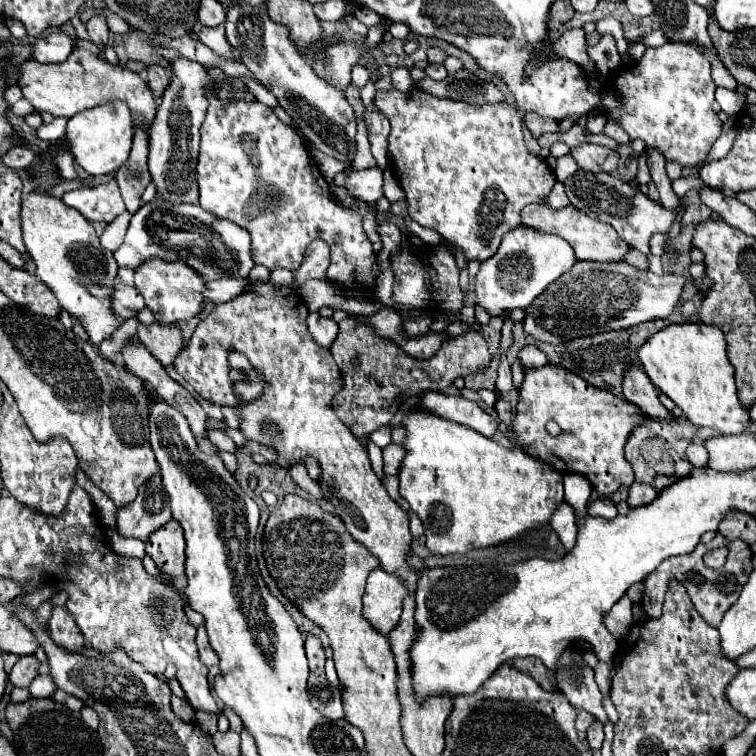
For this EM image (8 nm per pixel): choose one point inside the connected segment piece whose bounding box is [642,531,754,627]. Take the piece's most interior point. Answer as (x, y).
(713, 591)

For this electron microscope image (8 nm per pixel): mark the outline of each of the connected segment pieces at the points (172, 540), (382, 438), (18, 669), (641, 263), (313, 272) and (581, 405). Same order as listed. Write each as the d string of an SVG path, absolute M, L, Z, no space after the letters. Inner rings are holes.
M174 519L156 529L146 541L146 553L154 559L160 571L174 579L184 577L184 531Z
M382 426L376 430L370 436L371 441L378 445L381 449L384 449L388 444L392 442L391 431L388 426Z
M36 655L20 657L20 661L12 667L8 677L14 683L14 687L28 687L32 679L38 675L38 667L40 667L40 661L36 659Z
M630 249L628 253L626 253L626 257L624 257L624 261L628 263L628 265L634 265L634 267L646 267L648 269L648 257L644 255L644 253L640 253L640 251L636 251L636 249Z
M314 239L304 253L302 265L294 271L294 285L304 285L310 279L326 279L326 269L330 263L328 243L324 239Z
M544 365L526 371L526 379L520 387L520 401L516 417L512 421L518 445L532 457L546 461L558 469L580 469L562 473L580 473L592 487L608 497L618 487L630 487L634 483L634 471L624 457L624 445L630 433L642 425L646 415L634 403L628 403L610 391L600 391L590 383L584 383L578 375L564 371L562 367ZM556 421L560 433L552 437L546 431L546 423Z

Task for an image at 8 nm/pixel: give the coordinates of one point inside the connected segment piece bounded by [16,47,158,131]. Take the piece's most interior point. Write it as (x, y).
(84, 80)

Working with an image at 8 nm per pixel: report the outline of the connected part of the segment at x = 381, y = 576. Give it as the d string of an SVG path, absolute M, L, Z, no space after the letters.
M374 569L368 577L368 585L362 597L364 619L382 635L388 635L400 621L402 601L408 589L404 583L382 569Z

